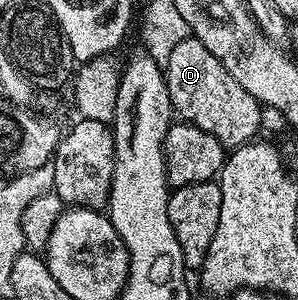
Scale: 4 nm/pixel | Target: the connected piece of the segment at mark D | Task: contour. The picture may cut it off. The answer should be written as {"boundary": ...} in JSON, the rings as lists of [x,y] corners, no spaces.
{"boundary":[[[193,34],[186,36],[184,42],[172,46],[172,54],[168,54],[164,61],[164,71],[170,107],[179,121],[200,126],[200,130],[208,130],[208,134],[212,134],[227,150],[239,148],[241,144],[249,144],[259,135],[258,127],[262,124],[263,105],[259,104],[256,98],[252,98],[252,94],[248,94],[248,90],[244,90],[244,86],[240,86],[240,82],[236,82],[232,74],[228,74],[220,58],[216,58],[216,54],[212,54],[212,50],[208,50],[208,46],[204,46],[204,42],[197,40]]]}

